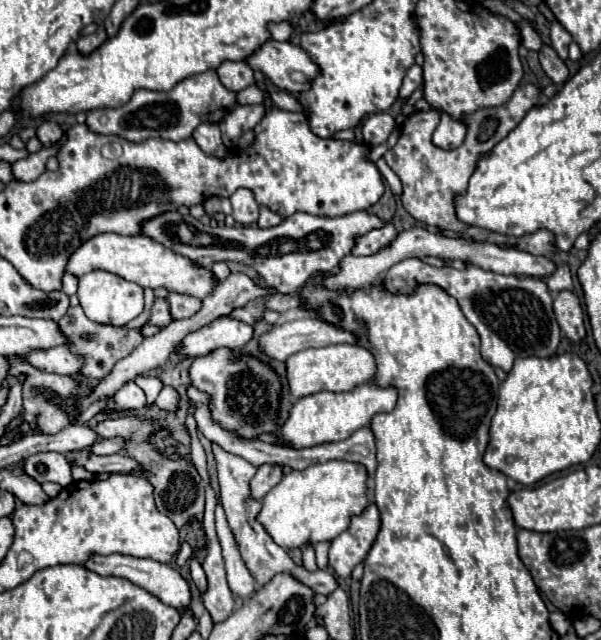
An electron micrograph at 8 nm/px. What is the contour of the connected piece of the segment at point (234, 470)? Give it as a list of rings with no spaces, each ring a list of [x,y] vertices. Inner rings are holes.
[[[213,442],[213,454],[215,454],[215,460],[217,460],[217,472],[219,472],[219,486],[221,486],[221,504],[223,504],[223,510],[225,510],[225,516],[227,516],[227,522],[229,522],[229,528],[235,536],[235,542],[239,546],[239,552],[241,552],[241,558],[247,566],[247,570],[251,572],[251,576],[255,578],[255,582],[259,586],[267,584],[273,576],[277,574],[289,574],[293,576],[295,580],[299,580],[301,584],[313,588],[315,592],[319,594],[325,594],[329,596],[335,588],[337,588],[337,580],[335,576],[331,576],[327,570],[317,570],[317,572],[307,572],[301,564],[297,564],[281,546],[275,546],[275,542],[271,542],[271,536],[263,530],[263,526],[259,526],[259,522],[255,520],[257,514],[259,514],[259,506],[261,502],[253,500],[251,494],[249,494],[249,482],[251,478],[255,476],[257,468],[251,466],[247,460],[235,456],[235,454],[229,454],[225,452],[219,444]]]

